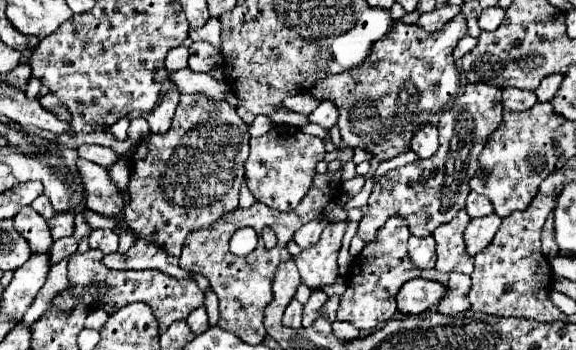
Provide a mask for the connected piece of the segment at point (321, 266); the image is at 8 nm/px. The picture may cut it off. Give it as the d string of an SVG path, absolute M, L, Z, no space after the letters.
M328 222L322 232L322 240L312 248L302 250L302 254L294 258L302 282L312 290L316 290L322 284L332 284L336 280L338 274L336 260L344 232L346 232L344 222Z

